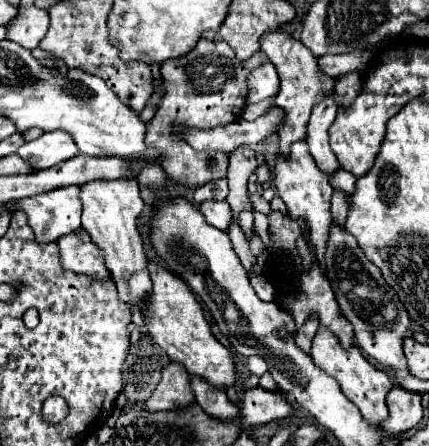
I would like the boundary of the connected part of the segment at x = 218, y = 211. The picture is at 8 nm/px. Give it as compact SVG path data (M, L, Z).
M211 200L211 202L203 202L199 206L201 214L205 216L205 220L215 226L215 228L223 228L227 230L229 222L231 222L231 208L227 206L227 202L217 202L217 200Z

